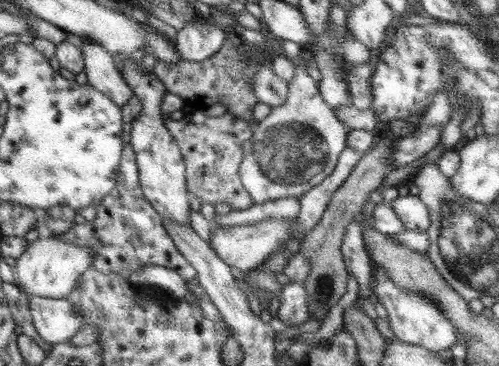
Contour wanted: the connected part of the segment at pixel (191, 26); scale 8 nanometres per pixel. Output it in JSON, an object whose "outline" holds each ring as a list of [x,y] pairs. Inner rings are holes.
{"outline":[[[194,19],[184,23],[176,33],[177,51],[182,59],[201,61],[216,54],[227,39],[225,30],[216,26],[214,20]]]}

